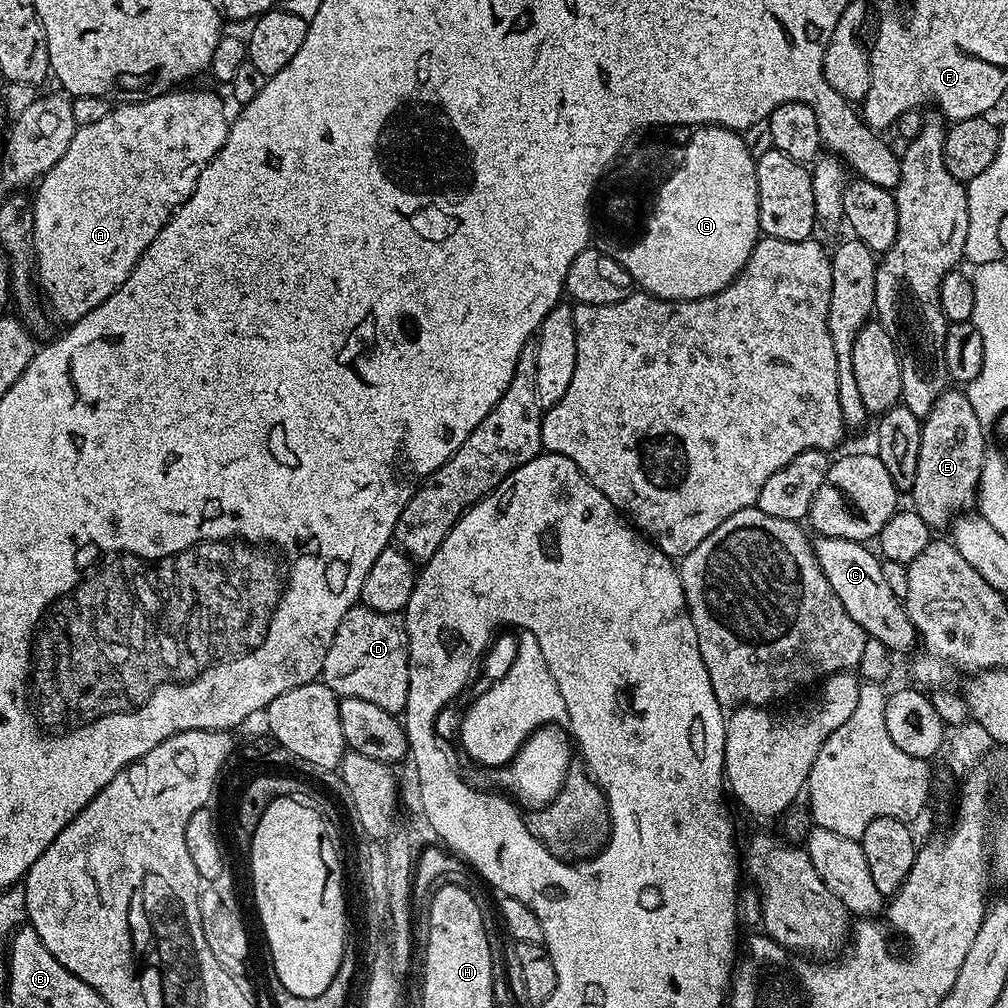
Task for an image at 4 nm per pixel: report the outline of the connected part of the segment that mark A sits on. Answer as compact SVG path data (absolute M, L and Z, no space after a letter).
M169 90L161 96L149 96L147 100L121 103L121 108L113 107L98 122L77 127L70 146L67 147L62 158L55 162L53 168L41 176L35 185L36 201L33 199L30 204L34 280L50 312L50 307L52 307L53 314L58 319L64 320L63 322L80 320L86 314L90 314L90 310L94 310L99 304L106 302L106 298L110 298L110 294L114 294L114 290L118 290L118 286L122 286L122 282L126 282L126 278L134 270L138 258L142 258L142 254L148 249L150 242L154 242L154 238L158 238L158 230L162 230L162 226L166 226L168 219L188 201L198 182L198 174L202 174L202 170L206 170L206 166L214 158L214 154L218 154L218 150L222 150L230 127L230 112L228 116L223 102L212 92L180 91L184 90Z

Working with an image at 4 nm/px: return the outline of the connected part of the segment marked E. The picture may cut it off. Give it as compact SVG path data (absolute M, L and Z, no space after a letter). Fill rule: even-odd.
M956 386L943 392L927 416L923 417L918 446L918 470L914 474L910 496L911 507L928 528L947 529L957 516L971 513L977 507L980 475L986 455L984 432L986 425L978 422L978 414L974 414L974 406L970 406L967 391Z

